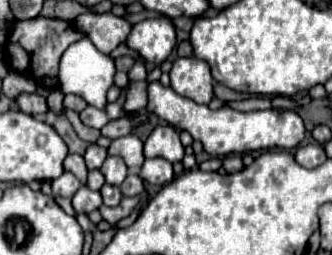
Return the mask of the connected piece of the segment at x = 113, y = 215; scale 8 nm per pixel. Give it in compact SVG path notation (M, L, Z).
M124 197L124 199L120 201L120 205L116 205L116 207L106 207L106 205L102 205L102 207L100 207L100 215L102 215L102 219L106 219L110 225L116 225L120 219L128 217L136 205L138 205L138 197Z

